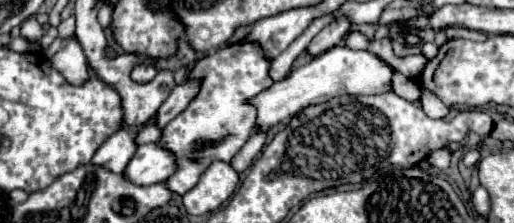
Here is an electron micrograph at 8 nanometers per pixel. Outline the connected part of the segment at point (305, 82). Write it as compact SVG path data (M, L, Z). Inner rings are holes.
M334 46L320 56L312 58L308 64L294 68L286 78L274 82L268 90L252 98L252 104L258 108L256 128L270 130L282 120L296 116L300 110L312 104L324 104L336 96L358 96L358 94L384 94L392 90L394 70L382 58L368 50L350 50L344 46Z

